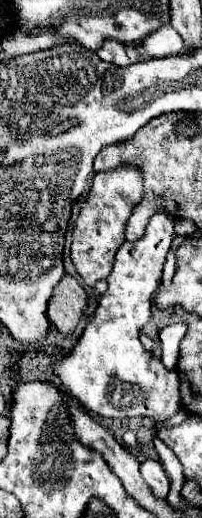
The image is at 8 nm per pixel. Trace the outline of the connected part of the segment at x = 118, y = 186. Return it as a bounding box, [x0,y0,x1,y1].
[70,166,144,288]

